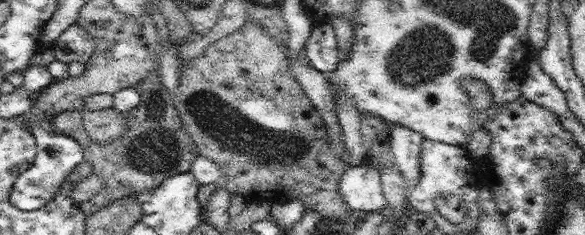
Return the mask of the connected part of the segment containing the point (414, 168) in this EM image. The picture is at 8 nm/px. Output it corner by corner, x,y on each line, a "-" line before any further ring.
397,124
389,125
386,133
395,156
395,166
410,189
421,179
420,153
425,139
420,133

